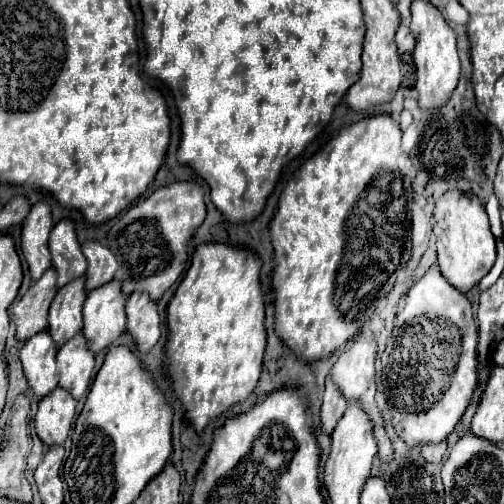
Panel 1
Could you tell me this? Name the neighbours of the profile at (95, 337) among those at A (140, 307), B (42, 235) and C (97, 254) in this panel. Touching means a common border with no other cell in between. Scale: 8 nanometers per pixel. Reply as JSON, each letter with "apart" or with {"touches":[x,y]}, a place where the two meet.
{"A":{"touches":[126,313]},"B":"apart","C":{"touches":[101,285]}}

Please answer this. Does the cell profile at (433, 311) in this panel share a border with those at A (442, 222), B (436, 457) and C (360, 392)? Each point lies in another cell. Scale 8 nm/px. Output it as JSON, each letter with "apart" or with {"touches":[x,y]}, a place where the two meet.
{"A":{"touches":[447,280]},"B":{"touches":[431,442]},"C":{"touches":[376,381]}}

